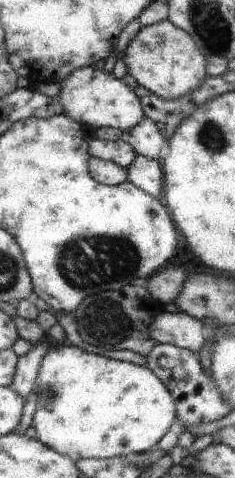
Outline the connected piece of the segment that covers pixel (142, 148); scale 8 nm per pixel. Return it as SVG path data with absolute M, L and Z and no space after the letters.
M143 117L128 131L126 142L136 154L158 161L157 154L163 141L164 137L159 133L156 123Z

